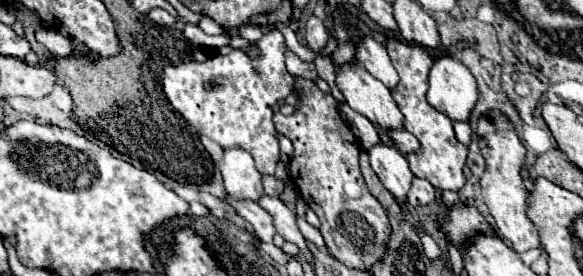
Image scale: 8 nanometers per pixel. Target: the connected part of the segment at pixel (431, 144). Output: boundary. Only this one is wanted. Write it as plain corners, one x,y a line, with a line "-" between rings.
395,37
385,39
385,49
387,55
391,57
391,63
395,67
395,71
399,73
399,83
397,87
391,89
393,99
399,107
399,111
403,113
403,127
413,133
419,143
421,143
421,151
419,153
409,153
405,155
405,159
409,161
409,169
413,171
415,177
429,181
435,189
439,191
459,191
465,185
465,163
467,163
467,153
469,149
457,141
455,131
453,131
453,121
439,113
437,109
433,109
427,99
425,99
425,89
427,89
427,73
429,73
429,65
433,65
433,59
429,57
429,53
419,47
419,45
411,45
411,43
403,43

